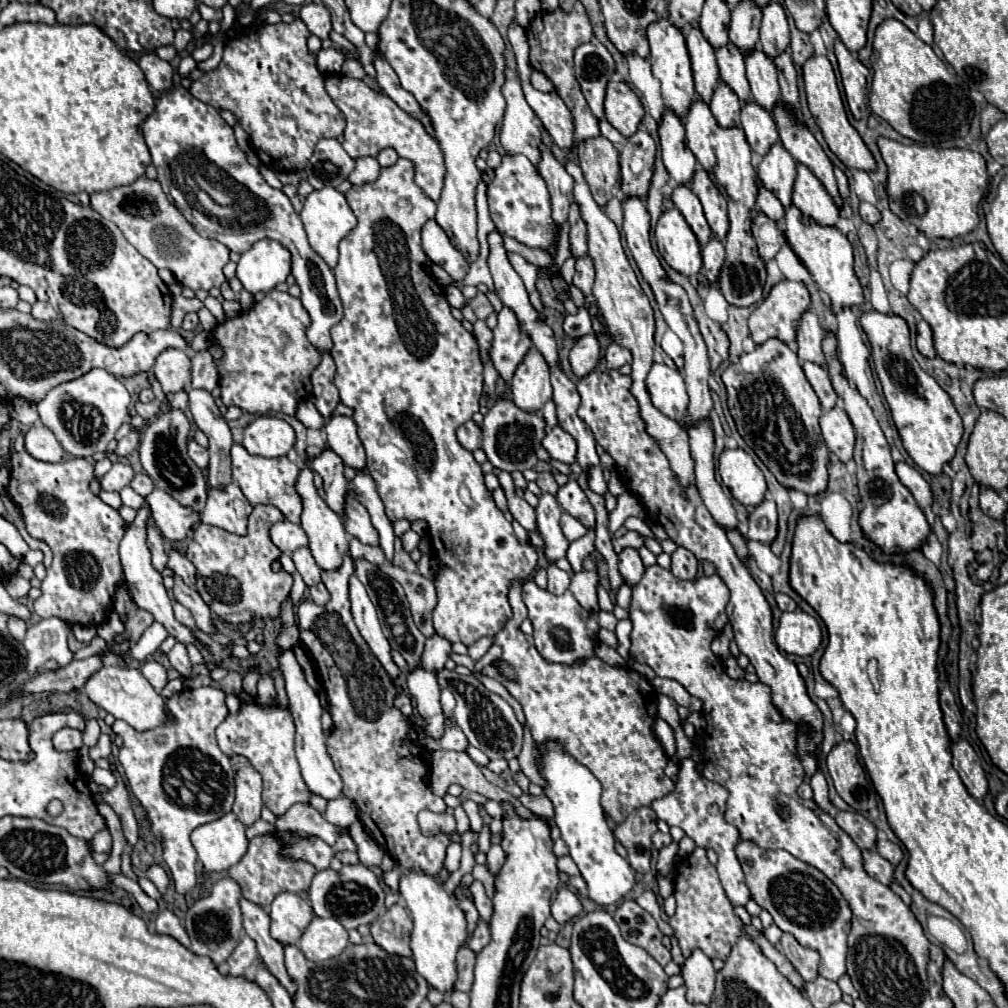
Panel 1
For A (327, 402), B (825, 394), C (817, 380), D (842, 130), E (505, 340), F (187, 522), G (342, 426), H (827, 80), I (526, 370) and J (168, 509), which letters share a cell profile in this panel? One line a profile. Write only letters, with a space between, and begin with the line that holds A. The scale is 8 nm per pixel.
A
B C
D H
E
F J
G
I

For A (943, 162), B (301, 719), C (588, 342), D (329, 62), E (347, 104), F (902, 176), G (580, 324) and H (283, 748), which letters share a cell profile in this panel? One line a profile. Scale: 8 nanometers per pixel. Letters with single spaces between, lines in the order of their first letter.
A F
B
C
D
E
G
H

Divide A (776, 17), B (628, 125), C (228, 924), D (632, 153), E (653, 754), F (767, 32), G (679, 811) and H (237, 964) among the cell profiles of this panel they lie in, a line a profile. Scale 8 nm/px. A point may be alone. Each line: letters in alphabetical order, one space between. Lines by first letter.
A F
B
C
D
E
G
H

